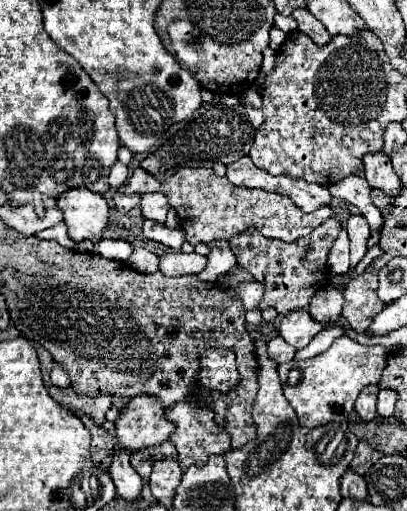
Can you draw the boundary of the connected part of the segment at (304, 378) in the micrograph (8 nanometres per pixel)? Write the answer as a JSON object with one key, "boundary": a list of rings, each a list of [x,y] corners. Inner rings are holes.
{"boundary":[[[341,337],[329,351],[307,361],[283,363],[277,367],[277,373],[287,401],[297,411],[299,423],[305,427],[319,427],[331,421],[347,421],[361,389],[377,385],[381,371],[385,369],[387,355],[389,351],[383,345],[365,347],[349,337]]]}

